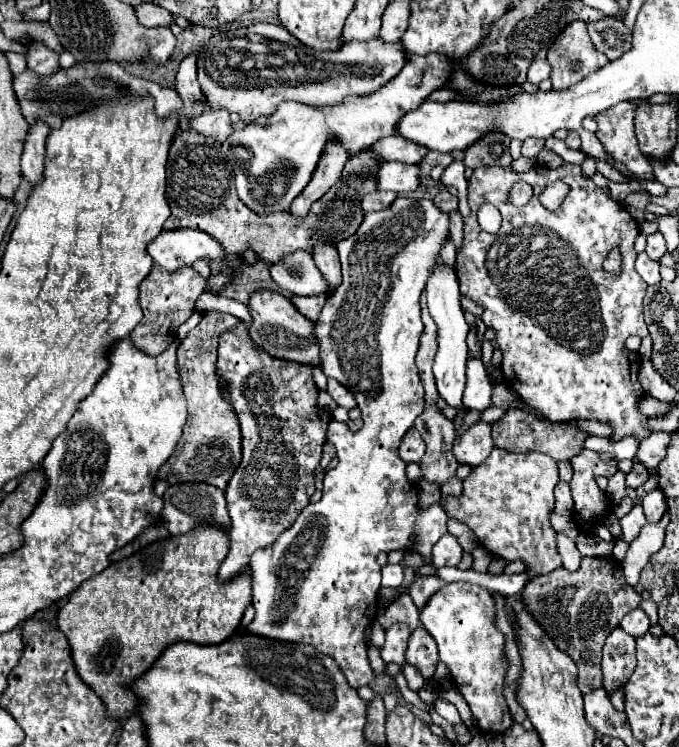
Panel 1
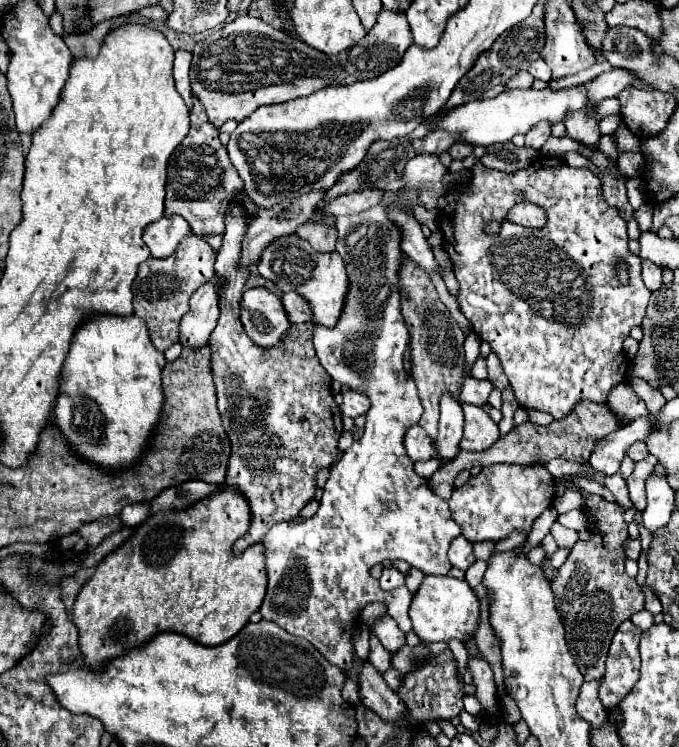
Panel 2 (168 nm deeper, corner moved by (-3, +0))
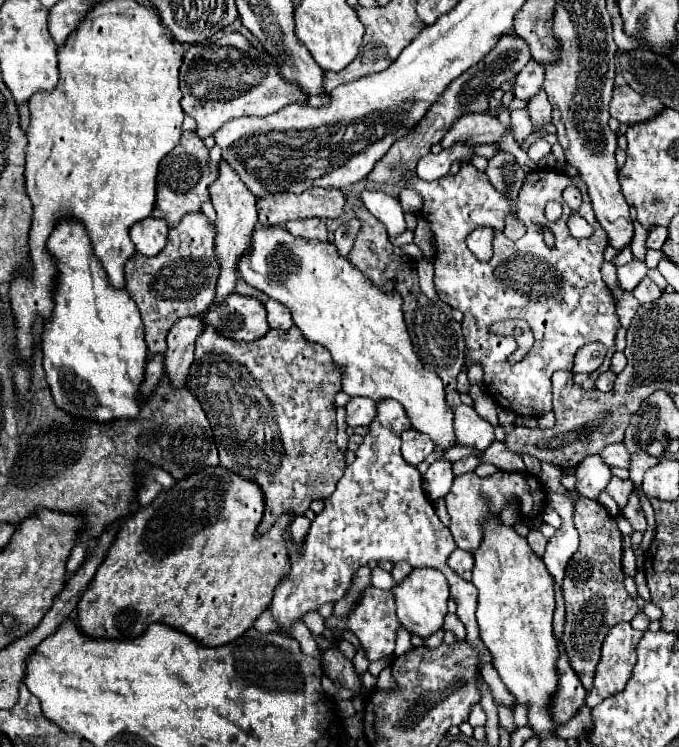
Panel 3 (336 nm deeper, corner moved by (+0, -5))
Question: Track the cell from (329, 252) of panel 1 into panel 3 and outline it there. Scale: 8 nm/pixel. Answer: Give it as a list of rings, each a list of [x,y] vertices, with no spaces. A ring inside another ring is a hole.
[[[307,218],[307,220],[291,220],[285,224],[285,228],[299,238],[307,240],[323,240],[327,242],[327,228],[319,218]]]

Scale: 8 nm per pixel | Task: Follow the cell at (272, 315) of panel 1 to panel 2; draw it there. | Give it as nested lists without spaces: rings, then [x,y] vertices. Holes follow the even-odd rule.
[[[264,287],[244,291],[240,321],[248,337],[262,347],[274,347],[274,343],[282,339],[282,331],[290,327],[290,321],[282,315],[280,299]]]

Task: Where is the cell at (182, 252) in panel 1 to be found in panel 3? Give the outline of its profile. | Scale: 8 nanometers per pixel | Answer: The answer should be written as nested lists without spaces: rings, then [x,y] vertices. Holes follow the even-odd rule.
[[[151,216],[147,220],[137,222],[131,228],[131,240],[139,254],[157,256],[157,252],[161,252],[163,246],[167,244],[167,232],[169,232],[167,220],[159,220]]]

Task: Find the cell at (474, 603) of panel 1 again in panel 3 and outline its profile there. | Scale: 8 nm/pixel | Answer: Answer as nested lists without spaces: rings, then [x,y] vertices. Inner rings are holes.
[[[415,568],[401,584],[393,588],[393,594],[397,602],[397,618],[405,630],[425,640],[443,628],[443,620],[447,616],[447,602],[449,602],[449,584],[439,570]]]

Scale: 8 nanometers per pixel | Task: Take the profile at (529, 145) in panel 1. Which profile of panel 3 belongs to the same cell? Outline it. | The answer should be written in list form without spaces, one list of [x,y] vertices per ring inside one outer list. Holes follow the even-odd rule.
[[[543,90],[529,100],[527,110],[529,110],[535,132],[545,132],[545,124],[551,124],[551,104]]]

